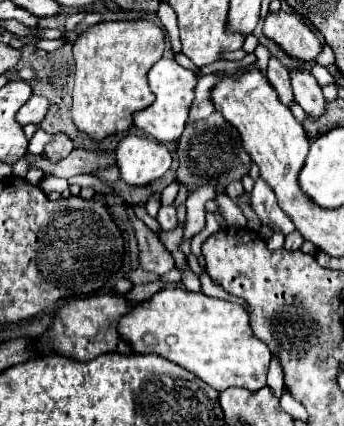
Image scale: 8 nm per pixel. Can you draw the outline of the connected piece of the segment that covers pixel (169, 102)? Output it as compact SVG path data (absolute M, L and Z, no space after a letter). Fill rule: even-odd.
M161 58L153 64L149 70L149 86L155 94L155 102L139 112L133 114L133 126L143 130L145 134L157 138L159 142L175 142L179 140L185 124L187 124L187 112L193 102L193 88L197 80L195 74L183 66L179 66L173 58Z

